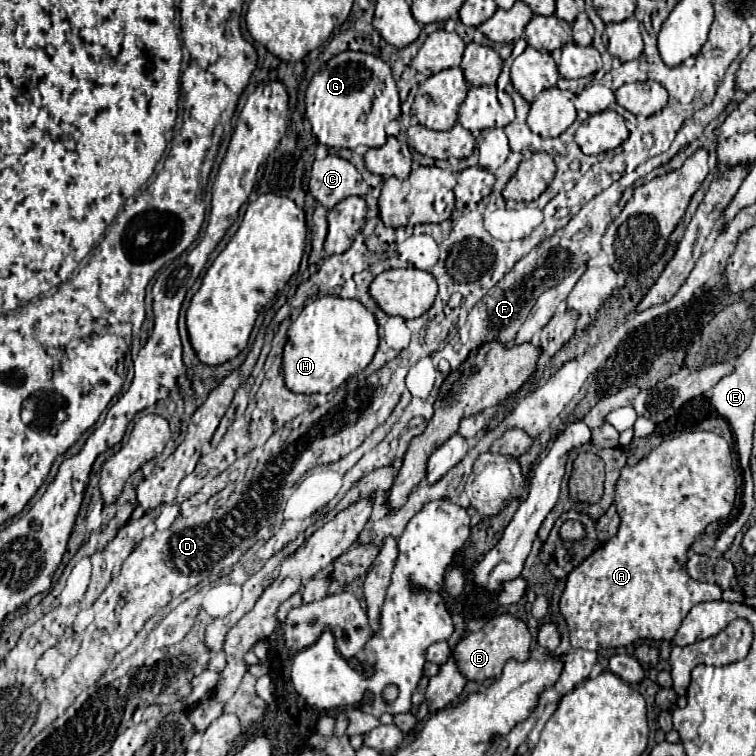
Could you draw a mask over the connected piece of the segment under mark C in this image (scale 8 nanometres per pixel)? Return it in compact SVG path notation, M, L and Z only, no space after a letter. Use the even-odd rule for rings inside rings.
M327 155L325 159L313 163L309 193L319 205L333 209L339 201L351 195L363 197L367 193L367 183L349 161L337 155Z

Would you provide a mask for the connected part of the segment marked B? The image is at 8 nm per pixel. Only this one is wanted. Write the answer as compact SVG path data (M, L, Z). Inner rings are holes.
M499 615L495 619L491 619L481 631L477 633L469 633L465 639L461 639L461 643L453 649L453 657L459 665L459 671L463 673L463 677L467 677L467 681L485 681L485 679L497 679L499 673L503 671L503 665L509 659L515 659L519 663L527 661L530 657L531 633L527 629L527 625L511 615Z

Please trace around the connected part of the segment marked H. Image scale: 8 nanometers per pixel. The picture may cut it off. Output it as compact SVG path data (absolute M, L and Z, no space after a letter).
M321 297L305 305L301 315L287 331L287 345L283 353L283 377L287 389L293 393L329 393L343 381L363 371L379 345L375 317L355 299Z

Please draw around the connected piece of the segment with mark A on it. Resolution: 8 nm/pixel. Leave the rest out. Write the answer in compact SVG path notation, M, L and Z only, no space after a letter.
M683 433L655 447L637 465L625 465L615 485L615 507L621 519L619 531L605 545L597 547L567 577L559 609L571 633L571 645L583 649L625 647L639 639L673 641L681 621L699 601L717 601L723 590L717 583L701 583L685 571L687 551L705 531L705 527L733 509L737 495L735 471L731 465L731 449L721 435L715 433Z

